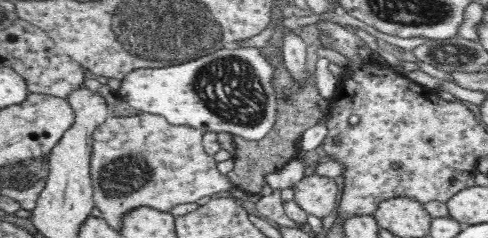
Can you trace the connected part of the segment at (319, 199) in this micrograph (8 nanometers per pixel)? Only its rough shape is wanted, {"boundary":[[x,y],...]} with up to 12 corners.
{"boundary":[[316,172],[292,186],[294,200],[322,218],[336,207],[338,185]]}

